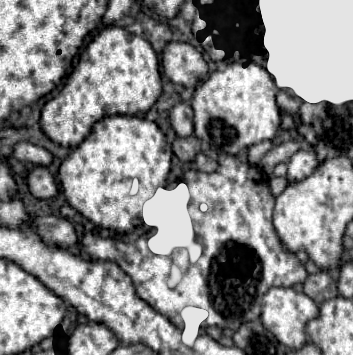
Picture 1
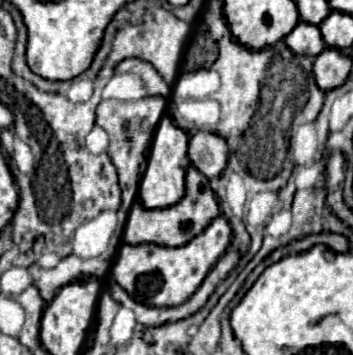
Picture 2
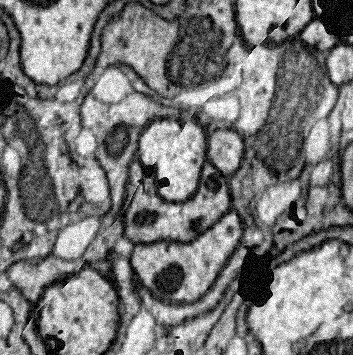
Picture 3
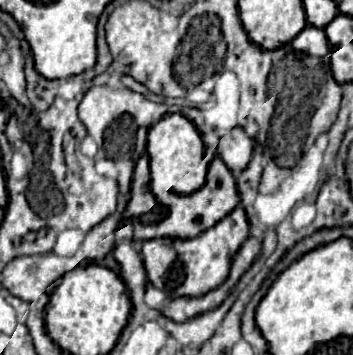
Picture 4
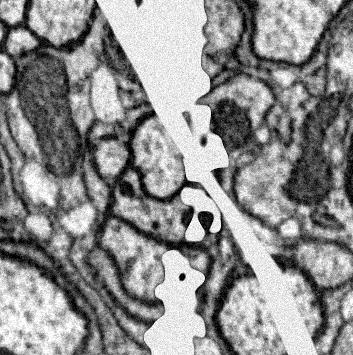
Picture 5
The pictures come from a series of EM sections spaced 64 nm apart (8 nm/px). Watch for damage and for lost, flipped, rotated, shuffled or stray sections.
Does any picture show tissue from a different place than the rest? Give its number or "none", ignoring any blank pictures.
1

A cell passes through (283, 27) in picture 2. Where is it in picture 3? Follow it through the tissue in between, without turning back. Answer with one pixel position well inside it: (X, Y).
(268, 15)

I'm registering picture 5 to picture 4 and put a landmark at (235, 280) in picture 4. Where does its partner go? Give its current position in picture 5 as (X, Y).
(114, 291)

